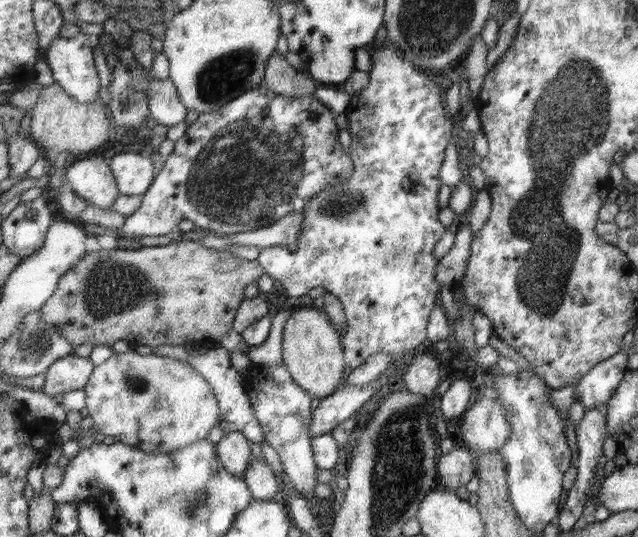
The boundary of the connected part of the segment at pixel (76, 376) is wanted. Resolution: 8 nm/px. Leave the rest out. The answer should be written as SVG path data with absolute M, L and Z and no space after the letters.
M71 354L59 358L44 375L45 386L41 391L48 396L56 397L63 393L84 390L95 369L95 364L89 357Z

